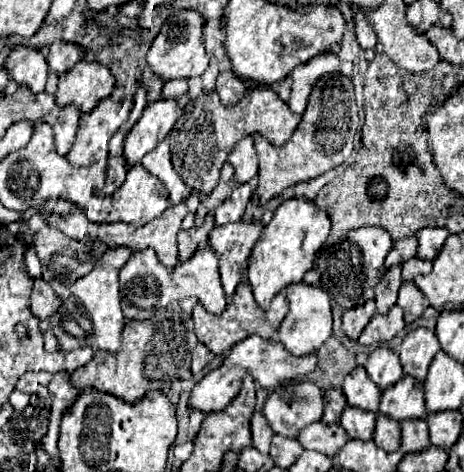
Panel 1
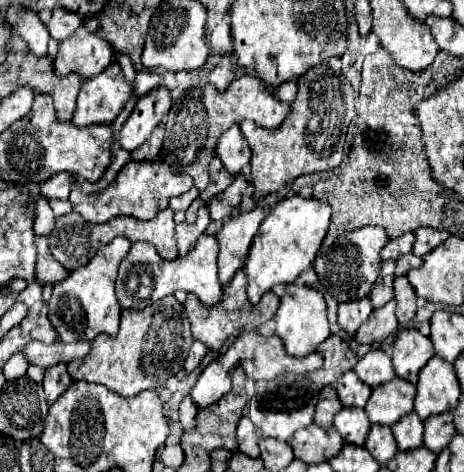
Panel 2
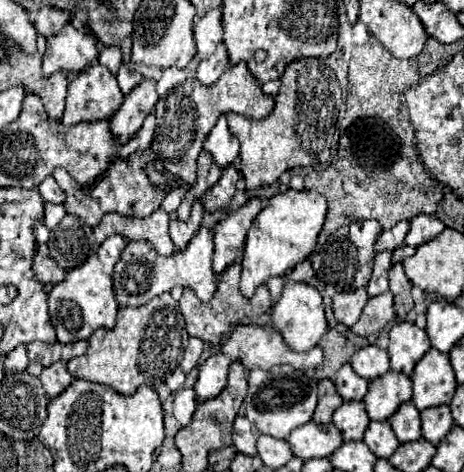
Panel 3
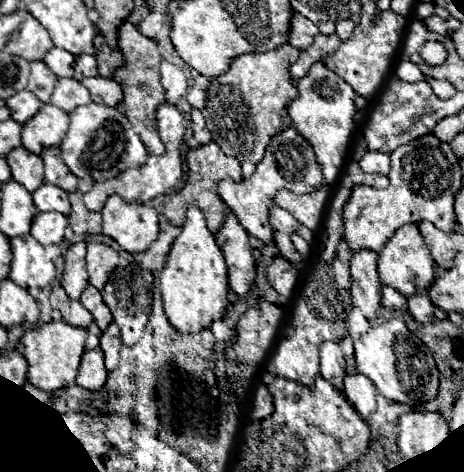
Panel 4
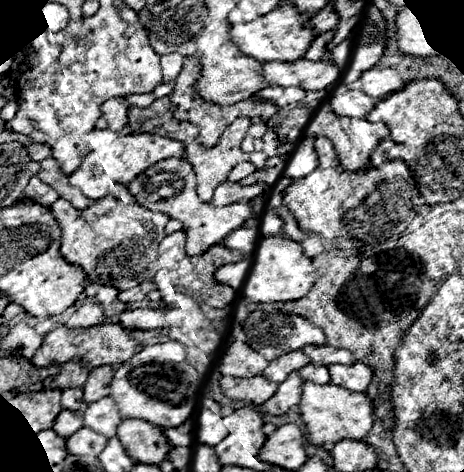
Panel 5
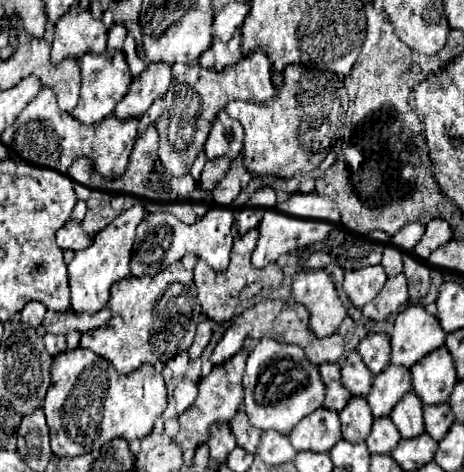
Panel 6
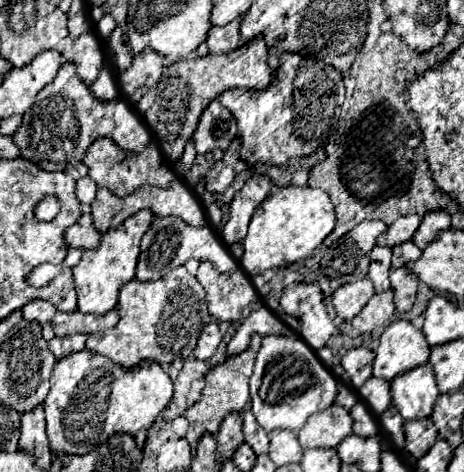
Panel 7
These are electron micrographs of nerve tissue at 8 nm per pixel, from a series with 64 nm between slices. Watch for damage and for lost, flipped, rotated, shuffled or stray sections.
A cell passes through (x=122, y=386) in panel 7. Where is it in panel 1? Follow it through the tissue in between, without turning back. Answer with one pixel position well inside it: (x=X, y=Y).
(x=101, y=434)

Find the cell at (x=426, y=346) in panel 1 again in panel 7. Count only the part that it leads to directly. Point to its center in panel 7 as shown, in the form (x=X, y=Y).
(x=402, y=348)

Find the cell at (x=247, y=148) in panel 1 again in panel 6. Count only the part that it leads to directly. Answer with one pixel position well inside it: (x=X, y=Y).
(x=226, y=139)

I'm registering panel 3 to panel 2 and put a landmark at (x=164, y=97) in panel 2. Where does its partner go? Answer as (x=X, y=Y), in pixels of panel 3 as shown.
(x=153, y=99)

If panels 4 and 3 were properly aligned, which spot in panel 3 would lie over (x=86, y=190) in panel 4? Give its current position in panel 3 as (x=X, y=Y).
(x=318, y=368)

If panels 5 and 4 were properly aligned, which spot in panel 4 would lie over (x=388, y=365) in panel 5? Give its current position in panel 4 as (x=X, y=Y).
(x=105, y=409)

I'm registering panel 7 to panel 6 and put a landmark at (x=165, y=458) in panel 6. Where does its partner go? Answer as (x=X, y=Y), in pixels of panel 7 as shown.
(x=173, y=457)

